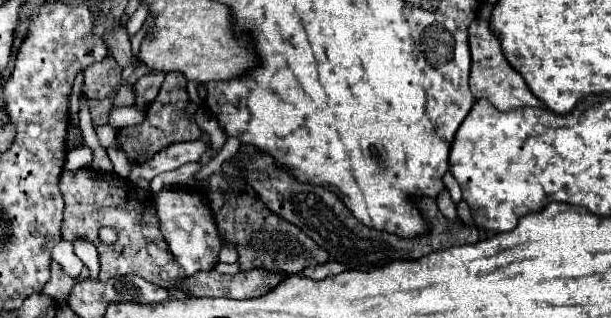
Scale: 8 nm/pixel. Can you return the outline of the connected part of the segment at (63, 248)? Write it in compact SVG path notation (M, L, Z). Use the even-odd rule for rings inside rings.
M61 239L61 241L55 245L55 249L53 249L53 259L55 259L61 267L67 269L69 277L73 277L73 279L79 277L79 273L81 273L81 269L83 269L83 261L77 259L77 255L73 253L73 243L71 243L71 241L63 241L63 239Z

